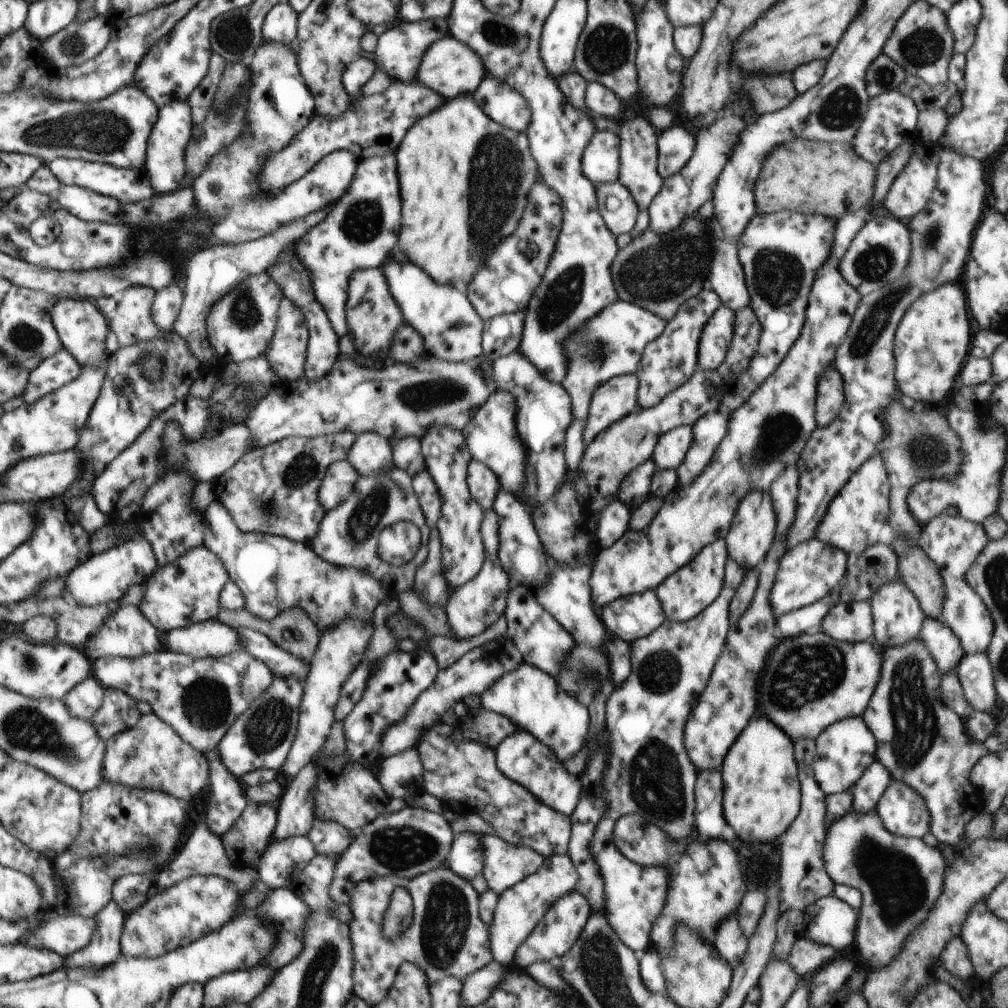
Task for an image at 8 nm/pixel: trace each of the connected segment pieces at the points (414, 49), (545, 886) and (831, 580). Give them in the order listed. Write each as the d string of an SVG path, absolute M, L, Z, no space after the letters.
M447 18L416 21L414 23L398 22L382 30L378 35L378 41L373 54L373 60L380 70L384 70L392 81L401 83L412 83L417 78L417 68L420 66L421 57L425 56L425 51L438 39L448 36L449 24Z
M568 854L552 855L535 873L501 892L492 922L487 926L493 960L504 966L510 965L515 960L518 947L536 928L544 913L562 895L576 888L578 881L578 871Z
M816 538L786 551L780 559L769 598L776 620L782 615L829 597L831 591L839 588L845 580L849 566L847 557L847 554L840 548L825 545Z

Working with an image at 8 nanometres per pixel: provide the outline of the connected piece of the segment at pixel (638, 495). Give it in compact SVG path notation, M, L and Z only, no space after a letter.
M650 458L629 472L620 485L616 500L624 504L630 511L635 511L652 496L650 487L657 469Z

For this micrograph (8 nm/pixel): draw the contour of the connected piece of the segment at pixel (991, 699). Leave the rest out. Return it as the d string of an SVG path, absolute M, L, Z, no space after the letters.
M986 653L964 655L956 673L965 699L974 710L990 710L996 704L995 678Z

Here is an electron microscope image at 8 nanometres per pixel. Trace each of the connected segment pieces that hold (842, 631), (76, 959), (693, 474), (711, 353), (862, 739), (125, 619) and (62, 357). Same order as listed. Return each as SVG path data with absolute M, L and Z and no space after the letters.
M870 601L834 604L822 619L822 630L833 639L847 643L871 640L874 629Z
M110 901L94 920L98 928L90 943L82 950L66 958L65 966L70 968L102 968L111 965L122 954L122 928L125 928L127 914L114 901Z
M722 411L709 412L692 426L692 444L682 464L677 468L680 487L690 486L710 464L718 444L728 432L728 415Z
M720 305L702 329L697 352L698 369L717 370L730 348L734 325L735 312L726 305Z
M861 716L848 717L825 728L815 738L815 747L813 775L825 795L851 790L865 768L876 760L875 736Z
M119 603L119 608L104 622L102 628L92 635L83 646L92 660L100 657L126 657L133 659L156 651L164 650L163 636L151 620L144 616L138 605Z
M64 348L29 372L24 389L24 404L34 404L47 394L72 382L81 371L81 364Z

